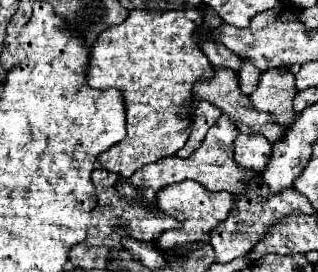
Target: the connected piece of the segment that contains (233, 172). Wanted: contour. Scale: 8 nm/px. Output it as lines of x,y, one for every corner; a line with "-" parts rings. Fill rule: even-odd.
222,115
210,127
210,131
206,133
206,139
202,141
202,145
190,157
186,157
186,159
180,159
176,155
164,157
158,163
150,163
150,165
138,169
138,173
134,173
128,181
142,189
144,203
152,203
156,199
156,193
160,189
164,189
166,185
180,183
180,181
186,181
186,179
194,179
210,191
228,191
232,195
242,195
242,193
248,191
248,181
256,177
256,171
242,169
234,161
234,139
236,139
236,135
238,135
238,127
230,121
230,117

